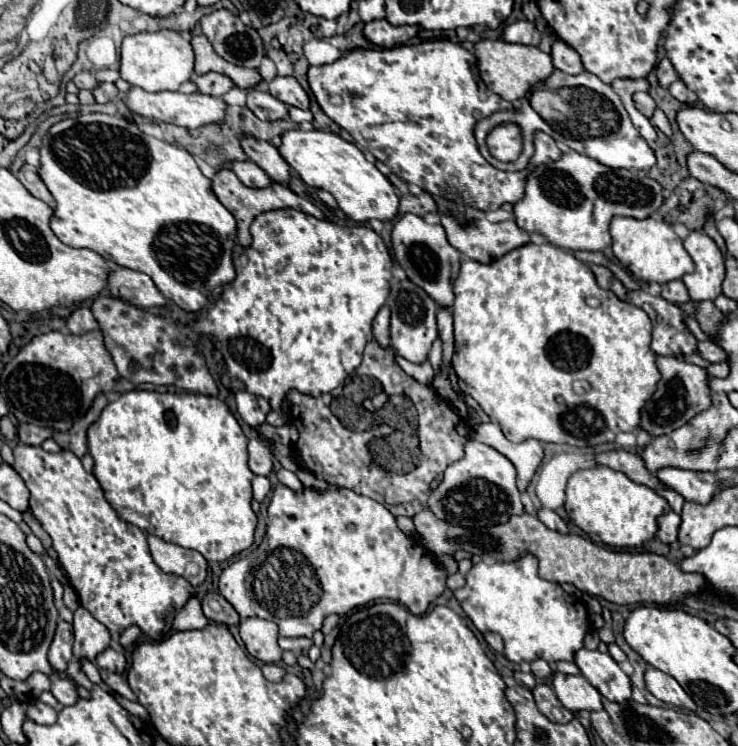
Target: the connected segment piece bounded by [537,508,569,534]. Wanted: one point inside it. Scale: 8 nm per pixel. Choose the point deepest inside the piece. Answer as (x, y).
(548, 517)

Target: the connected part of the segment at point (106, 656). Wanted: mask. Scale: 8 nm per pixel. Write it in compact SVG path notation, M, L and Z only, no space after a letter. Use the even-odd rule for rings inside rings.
M107 648L107 650L103 650L101 654L97 654L95 664L97 664L99 668L103 668L103 670L123 674L123 672L125 672L125 666L127 666L127 660L125 660L125 654L121 654L121 652L113 650L113 648Z

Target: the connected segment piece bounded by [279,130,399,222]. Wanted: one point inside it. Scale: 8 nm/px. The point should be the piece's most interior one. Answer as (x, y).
(323, 160)

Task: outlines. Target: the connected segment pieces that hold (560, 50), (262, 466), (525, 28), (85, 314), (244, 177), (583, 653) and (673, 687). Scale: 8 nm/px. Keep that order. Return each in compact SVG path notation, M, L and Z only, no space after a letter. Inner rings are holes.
M555 40L553 48L551 48L551 58L553 58L553 66L563 70L565 74L579 74L579 72L583 72L579 54L569 44L565 44L563 40Z
M259 438L249 440L249 468L253 474L269 476L269 472L273 470L271 458L273 458L273 452L265 442L261 442Z
M517 20L517 22L503 28L503 40L515 42L515 44L537 46L541 42L541 32L537 30L533 22Z
M79 306L71 312L71 316L67 318L67 330L71 334L85 334L89 330L95 330L97 322L89 310L89 306Z
M235 160L235 162L231 162L231 170L247 186L263 188L263 186L269 186L271 184L271 178L255 162L251 162L251 160L243 160L243 162Z
M581 648L575 652L575 664L603 698L611 702L625 702L631 698L631 680L609 654Z
M647 666L645 684L647 684L647 690L649 690L655 698L659 698L661 702L673 704L673 706L677 706L677 708L685 708L685 710L695 712L695 708L697 708L695 702L693 702L691 696L679 686L679 682L677 682L673 676L669 676L669 674L653 668L653 666Z

